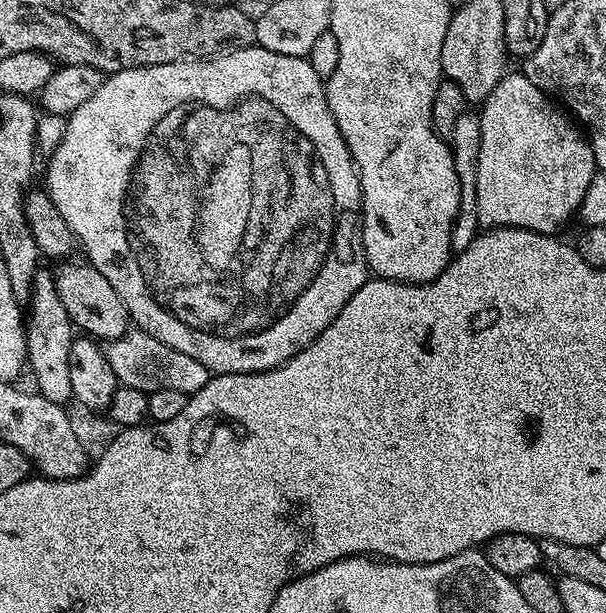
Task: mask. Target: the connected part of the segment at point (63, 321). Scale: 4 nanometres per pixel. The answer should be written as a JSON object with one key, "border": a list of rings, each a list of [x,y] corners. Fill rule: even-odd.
{"border":[[[45,268],[38,269],[27,303],[27,325],[25,328],[27,352],[25,357],[28,373],[33,373],[33,378],[37,381],[36,393],[52,402],[65,404],[73,397],[70,357],[74,337],[75,327],[67,316],[67,308],[63,308],[63,300],[59,300],[59,288],[55,288],[53,274],[50,271],[45,271]]]}

